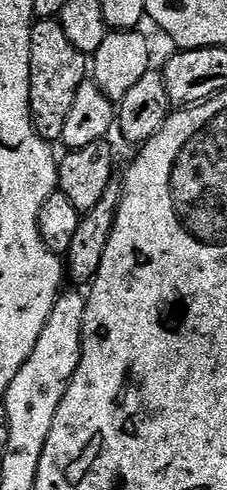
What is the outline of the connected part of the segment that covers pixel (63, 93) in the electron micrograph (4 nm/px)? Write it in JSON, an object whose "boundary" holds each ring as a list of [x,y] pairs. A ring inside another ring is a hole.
{"boundary":[[[57,18],[38,20],[30,29],[30,117],[34,119],[34,129],[41,140],[61,141],[76,90],[80,90],[87,76],[87,57],[68,42],[61,22]]]}

